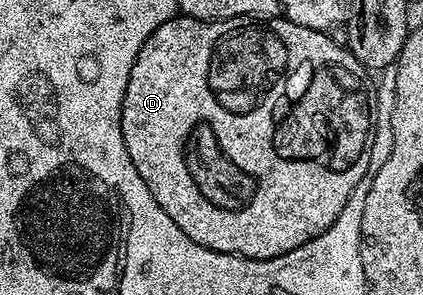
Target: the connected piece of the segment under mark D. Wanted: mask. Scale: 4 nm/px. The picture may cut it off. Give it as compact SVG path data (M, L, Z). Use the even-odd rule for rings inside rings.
M175 16L159 24L143 44L131 68L121 105L123 140L139 176L143 176L147 188L151 188L151 196L155 196L159 208L163 208L163 212L167 212L167 216L171 216L171 220L175 220L195 244L203 244L224 254L242 254L244 258L278 258L327 232L349 203L358 184L366 181L371 170L369 149L373 146L375 133L373 117L377 114L377 90L369 79L372 78L370 71L333 36L324 30L303 28L303 24L295 24L284 16L220 18L217 22Z

